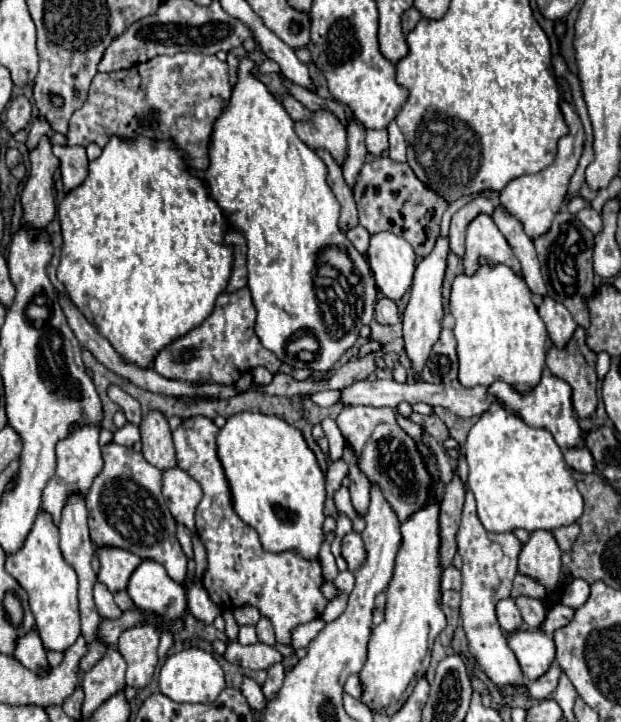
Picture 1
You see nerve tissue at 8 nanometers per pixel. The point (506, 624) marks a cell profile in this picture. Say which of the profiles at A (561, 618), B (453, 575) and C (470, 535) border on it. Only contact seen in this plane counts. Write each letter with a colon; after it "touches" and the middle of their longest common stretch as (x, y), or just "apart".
A: apart
B: apart
C: touches (496, 615)

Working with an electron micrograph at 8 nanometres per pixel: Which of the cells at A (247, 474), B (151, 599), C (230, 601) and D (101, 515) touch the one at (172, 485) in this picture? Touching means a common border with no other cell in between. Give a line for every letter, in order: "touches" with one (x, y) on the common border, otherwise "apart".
A: apart
B: apart
C: touches (201, 490)
D: touches (166, 501)

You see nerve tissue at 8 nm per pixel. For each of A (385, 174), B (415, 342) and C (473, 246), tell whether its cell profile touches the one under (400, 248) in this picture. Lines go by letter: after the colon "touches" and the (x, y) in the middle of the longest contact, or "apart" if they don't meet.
A: touches (400, 237)
B: touches (412, 279)
C: apart

